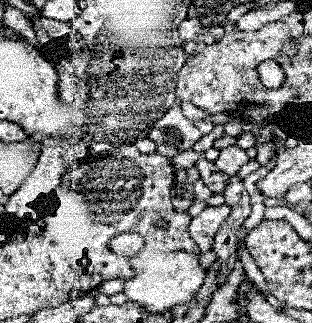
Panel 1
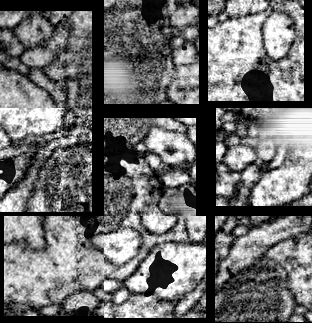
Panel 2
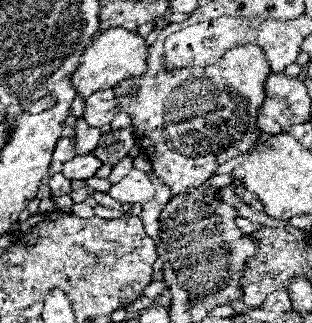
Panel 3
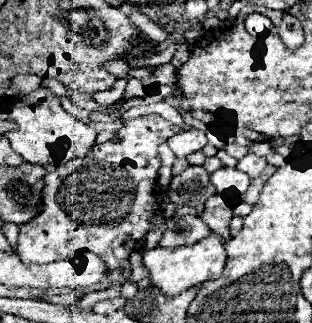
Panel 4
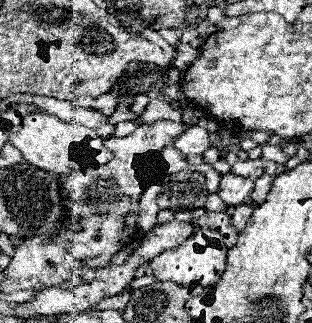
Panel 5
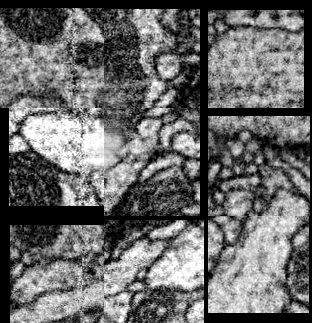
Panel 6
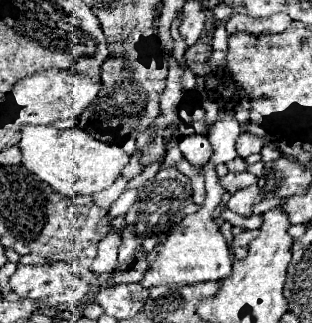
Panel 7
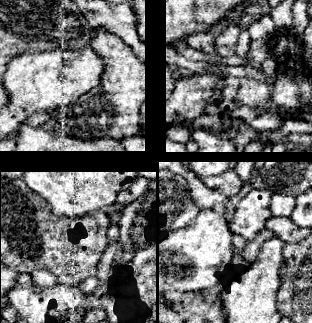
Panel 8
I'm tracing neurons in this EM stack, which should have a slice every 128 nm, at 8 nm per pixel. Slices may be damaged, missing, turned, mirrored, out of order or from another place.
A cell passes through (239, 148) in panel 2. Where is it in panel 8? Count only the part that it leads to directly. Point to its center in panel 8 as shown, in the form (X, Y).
(252, 213)

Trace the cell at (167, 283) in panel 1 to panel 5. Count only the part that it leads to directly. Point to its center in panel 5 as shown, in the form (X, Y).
(202, 260)

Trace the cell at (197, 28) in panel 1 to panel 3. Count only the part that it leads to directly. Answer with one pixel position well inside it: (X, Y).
(154, 317)

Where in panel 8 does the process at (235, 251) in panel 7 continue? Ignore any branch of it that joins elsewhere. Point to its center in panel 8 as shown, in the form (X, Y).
(252, 248)

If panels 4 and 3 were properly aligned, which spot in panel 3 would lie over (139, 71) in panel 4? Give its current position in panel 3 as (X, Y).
(195, 245)

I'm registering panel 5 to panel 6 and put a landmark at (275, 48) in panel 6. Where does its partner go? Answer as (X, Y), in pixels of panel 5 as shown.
(283, 38)

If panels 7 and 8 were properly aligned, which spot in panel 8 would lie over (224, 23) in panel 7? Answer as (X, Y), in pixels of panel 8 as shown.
(234, 13)

